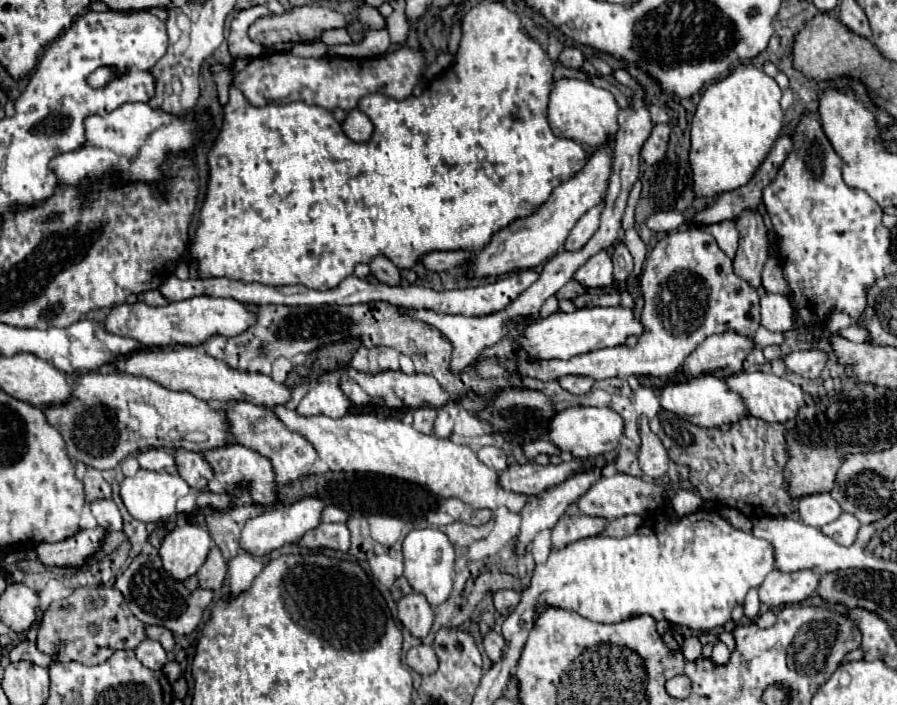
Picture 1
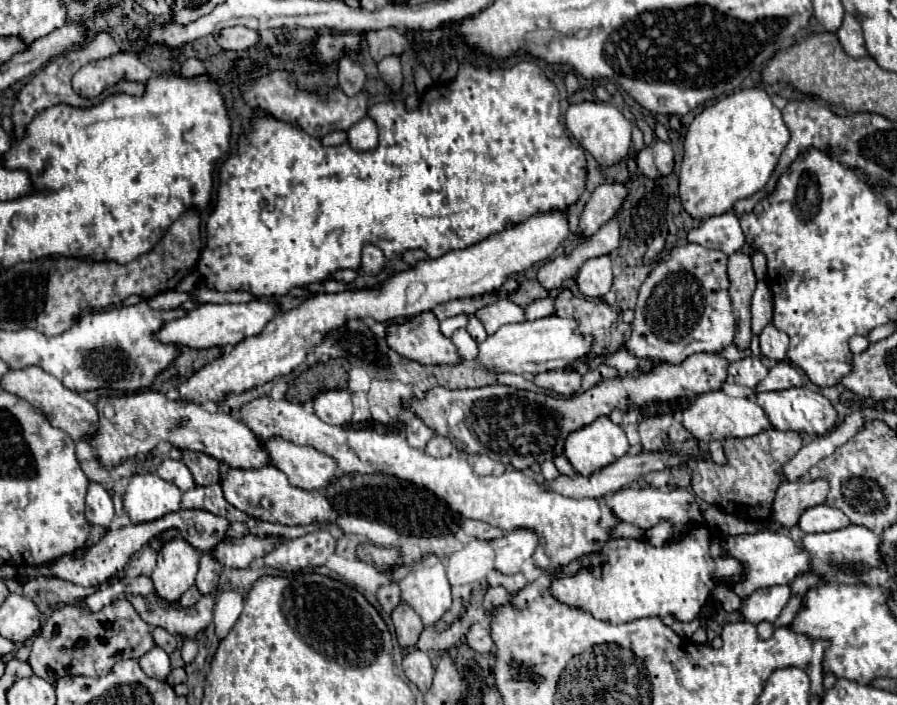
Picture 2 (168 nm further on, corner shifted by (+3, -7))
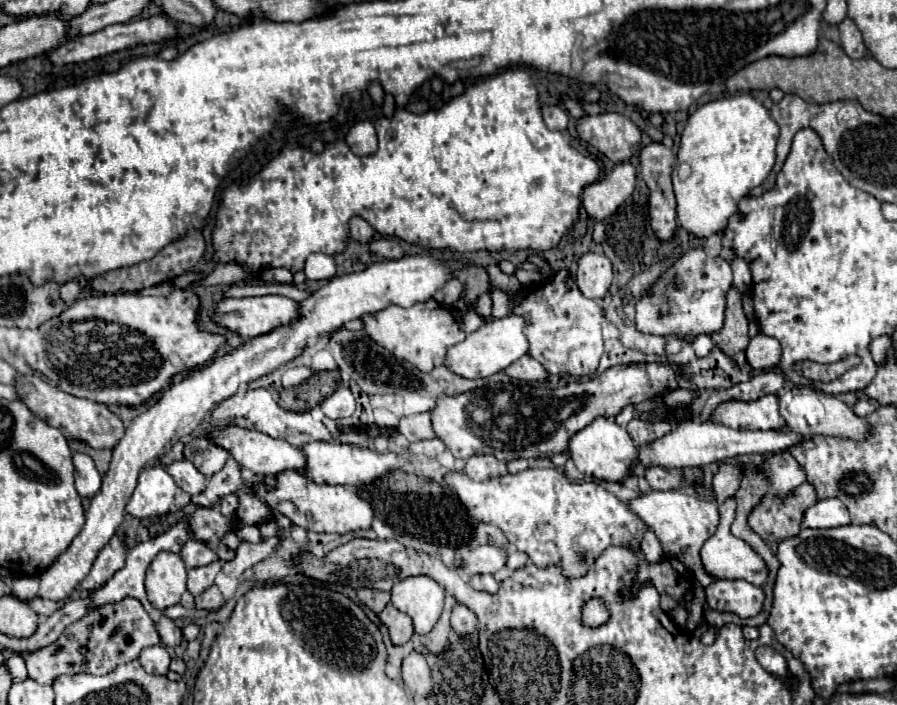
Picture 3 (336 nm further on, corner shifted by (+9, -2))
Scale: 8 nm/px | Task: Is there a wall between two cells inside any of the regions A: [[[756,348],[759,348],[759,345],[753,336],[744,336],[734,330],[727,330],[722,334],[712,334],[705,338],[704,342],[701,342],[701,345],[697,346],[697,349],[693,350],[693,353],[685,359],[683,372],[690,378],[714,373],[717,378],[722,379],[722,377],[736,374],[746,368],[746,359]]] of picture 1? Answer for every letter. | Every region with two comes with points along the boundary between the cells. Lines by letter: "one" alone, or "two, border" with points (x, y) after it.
A: one

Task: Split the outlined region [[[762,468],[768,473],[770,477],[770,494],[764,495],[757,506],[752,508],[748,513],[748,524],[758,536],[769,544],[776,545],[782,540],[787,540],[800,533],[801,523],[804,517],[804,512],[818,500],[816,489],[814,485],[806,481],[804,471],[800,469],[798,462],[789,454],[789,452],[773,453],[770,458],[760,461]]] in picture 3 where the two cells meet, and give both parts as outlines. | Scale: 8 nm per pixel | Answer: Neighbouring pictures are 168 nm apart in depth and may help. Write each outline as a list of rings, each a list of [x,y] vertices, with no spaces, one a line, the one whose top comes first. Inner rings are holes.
[[[789,452],[773,453],[760,463],[770,477],[770,494],[786,496],[806,481],[804,471]]]
[[[805,481],[786,496],[764,495],[748,513],[747,521],[764,541],[776,545],[800,533],[805,510],[817,500],[814,485]]]

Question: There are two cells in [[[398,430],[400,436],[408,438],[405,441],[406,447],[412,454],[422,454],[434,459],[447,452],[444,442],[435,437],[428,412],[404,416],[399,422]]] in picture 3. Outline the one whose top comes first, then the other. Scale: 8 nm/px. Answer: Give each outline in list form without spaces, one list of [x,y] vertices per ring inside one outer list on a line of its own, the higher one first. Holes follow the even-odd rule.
[[[414,414],[414,416],[404,416],[398,426],[400,436],[408,438],[406,444],[427,440],[435,437],[432,424],[430,424],[430,414]]]
[[[438,437],[409,443],[406,444],[406,447],[409,449],[410,452],[412,452],[412,454],[422,454],[425,457],[428,456],[431,459],[434,459],[437,456],[440,456],[440,454],[447,452],[447,448],[444,445],[444,442],[438,439]]]

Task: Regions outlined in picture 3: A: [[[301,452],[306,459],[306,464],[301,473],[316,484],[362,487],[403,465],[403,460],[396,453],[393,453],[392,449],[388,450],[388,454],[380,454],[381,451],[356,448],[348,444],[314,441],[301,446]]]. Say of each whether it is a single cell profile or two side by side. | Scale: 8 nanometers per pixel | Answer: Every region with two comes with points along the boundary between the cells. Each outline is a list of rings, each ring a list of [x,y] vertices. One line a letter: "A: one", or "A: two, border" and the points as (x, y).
A: one

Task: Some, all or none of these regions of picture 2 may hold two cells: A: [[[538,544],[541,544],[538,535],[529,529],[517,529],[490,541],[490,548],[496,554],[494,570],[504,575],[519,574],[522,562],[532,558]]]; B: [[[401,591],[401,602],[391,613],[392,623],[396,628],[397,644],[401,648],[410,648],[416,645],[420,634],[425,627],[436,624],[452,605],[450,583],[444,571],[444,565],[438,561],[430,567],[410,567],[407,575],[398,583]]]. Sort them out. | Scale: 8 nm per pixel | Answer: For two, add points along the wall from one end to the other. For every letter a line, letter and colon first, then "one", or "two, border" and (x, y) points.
A: one
B: two, border (401, 602), (406, 603), (420, 617), (425, 626)

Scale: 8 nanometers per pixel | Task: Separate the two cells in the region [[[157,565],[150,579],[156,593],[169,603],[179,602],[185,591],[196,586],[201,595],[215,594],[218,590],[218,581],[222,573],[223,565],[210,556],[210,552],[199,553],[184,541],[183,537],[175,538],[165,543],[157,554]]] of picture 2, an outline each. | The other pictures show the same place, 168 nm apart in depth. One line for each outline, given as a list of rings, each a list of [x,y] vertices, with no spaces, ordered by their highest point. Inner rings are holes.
[[[183,537],[175,538],[165,543],[157,554],[157,565],[150,579],[156,593],[169,603],[179,602],[185,591],[195,586],[195,580],[198,574],[201,554],[184,541]]]
[[[210,552],[201,553],[198,574],[195,586],[201,595],[215,594],[218,590],[218,581],[222,573],[223,565],[210,556]]]

